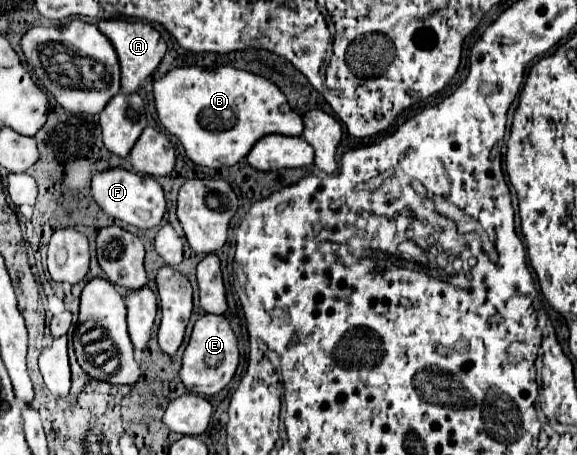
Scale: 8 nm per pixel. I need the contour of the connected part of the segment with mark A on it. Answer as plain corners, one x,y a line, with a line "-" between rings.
100,20
98,30
112,42
118,52
120,68
122,68
122,92
132,94
140,88
140,84
156,70
162,56
166,54
166,42
158,30
154,30
146,22
128,22
128,20

